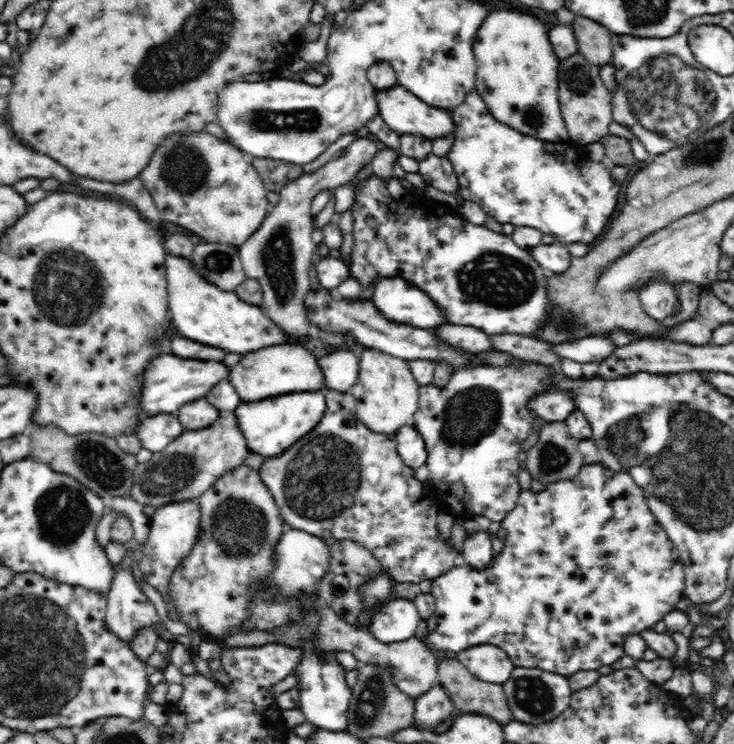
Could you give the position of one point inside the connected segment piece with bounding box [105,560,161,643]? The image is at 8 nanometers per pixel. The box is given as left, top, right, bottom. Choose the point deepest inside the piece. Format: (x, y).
(128, 609)

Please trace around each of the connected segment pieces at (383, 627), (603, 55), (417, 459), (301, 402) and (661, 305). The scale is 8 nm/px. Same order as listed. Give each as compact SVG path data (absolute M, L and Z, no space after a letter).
M399 598L381 606L373 616L368 631L377 641L392 644L414 637L420 624L421 618L413 601Z
M577 16L570 26L576 35L577 47L588 62L602 68L610 65L613 55L611 32L588 17Z
M400 427L398 432L395 432L394 440L401 459L409 468L416 470L426 465L425 442L417 432L416 427Z
M294 392L278 398L268 398L260 402L242 402L233 410L237 426L245 436L249 450L264 458L274 458L284 454L294 442L308 434L310 428L318 424L324 416L324 396L320 392Z
M664 281L648 283L638 293L644 312L657 321L664 320L672 314L679 295L678 286Z

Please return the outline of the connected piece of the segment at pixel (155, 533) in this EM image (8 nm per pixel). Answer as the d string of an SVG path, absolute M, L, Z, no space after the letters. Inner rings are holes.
M197 500L182 501L162 505L156 508L149 517L150 533L141 557L141 571L146 574L150 586L154 586L160 594L168 590L174 568L196 544L200 532L200 507Z

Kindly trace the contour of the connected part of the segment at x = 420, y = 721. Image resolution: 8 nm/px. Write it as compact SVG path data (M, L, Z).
M436 684L430 691L416 699L415 702L414 721L421 728L436 726L436 724L446 721L450 716L457 713L452 699L450 699L442 684Z

